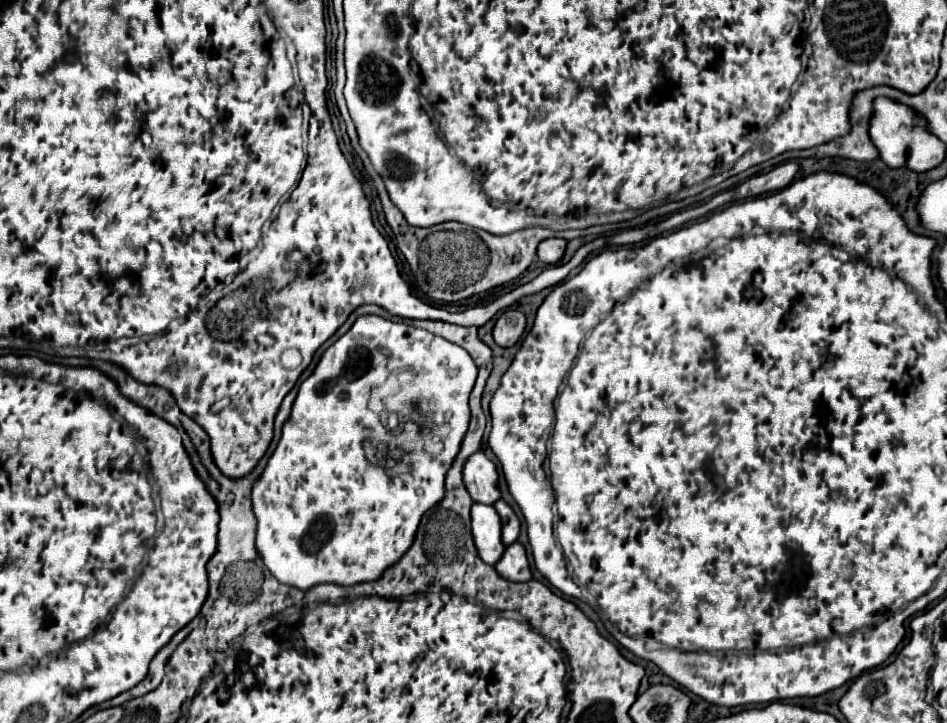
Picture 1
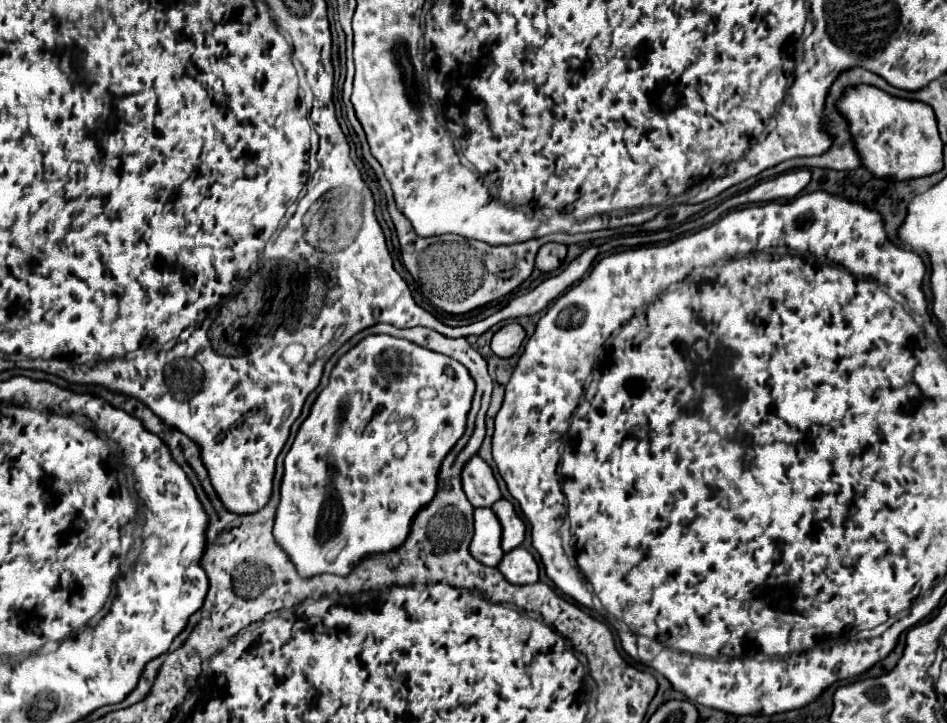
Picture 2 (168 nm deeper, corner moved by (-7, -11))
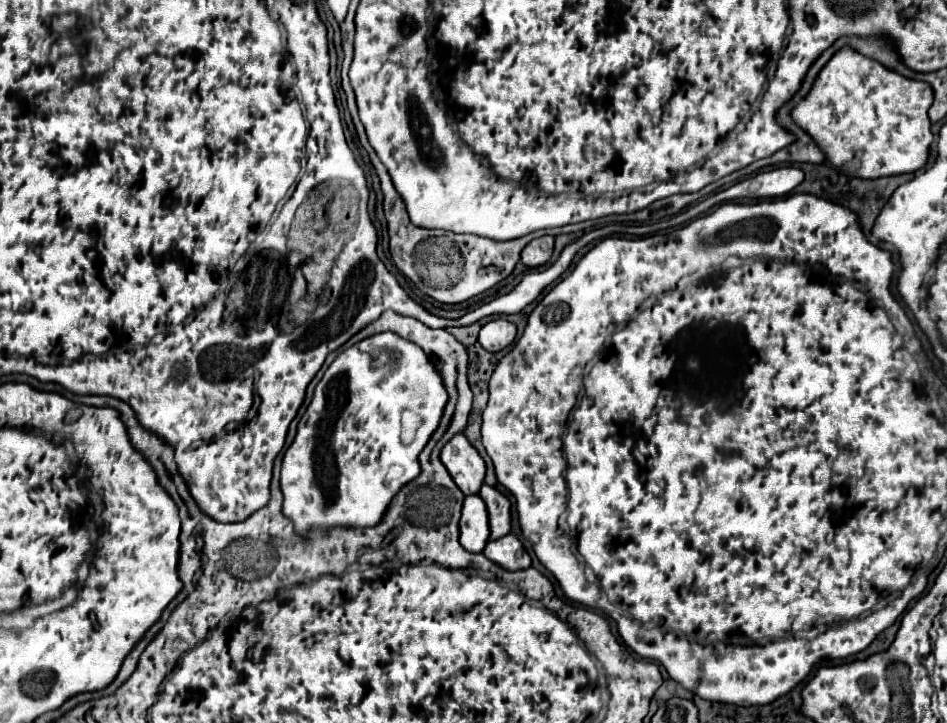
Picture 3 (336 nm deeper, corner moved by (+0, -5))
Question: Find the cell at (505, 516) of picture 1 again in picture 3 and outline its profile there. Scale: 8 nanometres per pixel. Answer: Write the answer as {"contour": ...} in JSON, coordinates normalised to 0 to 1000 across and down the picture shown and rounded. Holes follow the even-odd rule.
{"contour":[[[515,669],[507,675],[507,686],[515,703],[517,747],[534,741],[539,736],[539,692]]]}

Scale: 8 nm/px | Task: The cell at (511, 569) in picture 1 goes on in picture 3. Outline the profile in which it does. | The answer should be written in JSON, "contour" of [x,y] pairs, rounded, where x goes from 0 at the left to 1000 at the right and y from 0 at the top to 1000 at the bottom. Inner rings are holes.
{"contour":[[[534,739],[526,747],[517,747],[509,766],[534,788],[553,788],[560,783],[560,769],[543,739]]]}

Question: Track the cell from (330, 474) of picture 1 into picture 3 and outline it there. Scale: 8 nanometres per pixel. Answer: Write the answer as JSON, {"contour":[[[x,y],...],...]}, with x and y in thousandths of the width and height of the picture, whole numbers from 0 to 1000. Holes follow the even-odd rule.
{"contour":[[[403,459],[399,465],[391,465],[374,479],[370,479],[367,484],[363,484],[344,512],[344,517],[340,520],[340,526],[336,528],[334,539],[332,539],[332,550],[325,562],[325,567],[321,570],[321,575],[315,584],[315,600],[308,611],[308,617],[302,622],[300,636],[298,636],[298,653],[296,653],[296,669],[298,669],[298,680],[300,680],[300,711],[304,716],[308,716],[310,730],[317,741],[323,741],[329,730],[340,730],[346,733],[348,728],[395,728],[403,719],[403,711],[408,708],[408,700],[412,697],[412,689],[416,689],[416,683],[420,683],[420,678],[437,664],[441,658],[441,622],[446,622],[450,617],[450,611],[454,609],[456,598],[463,592],[465,586],[465,575],[471,559],[471,539],[463,523],[463,515],[458,512],[458,506],[454,503],[454,498],[450,495],[448,484],[444,479],[437,479],[437,473],[429,473],[427,467],[420,467],[418,462],[412,459]]]}

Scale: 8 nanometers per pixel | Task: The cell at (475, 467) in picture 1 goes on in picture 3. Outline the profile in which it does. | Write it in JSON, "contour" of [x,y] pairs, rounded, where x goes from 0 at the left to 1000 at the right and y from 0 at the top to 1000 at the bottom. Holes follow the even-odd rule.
{"contour":[[[490,600],[477,603],[475,611],[465,625],[467,642],[473,647],[475,658],[479,661],[482,672],[494,686],[494,683],[505,683],[509,667],[511,667],[511,653],[513,642],[505,622],[494,611]]]}

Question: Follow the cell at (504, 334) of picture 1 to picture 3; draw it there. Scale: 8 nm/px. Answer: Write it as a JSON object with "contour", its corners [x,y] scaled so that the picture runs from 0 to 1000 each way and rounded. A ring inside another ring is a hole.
{"contour":[[[517,443],[515,448],[509,451],[505,473],[515,484],[515,487],[528,487],[536,481],[545,467],[545,451],[536,443]]]}

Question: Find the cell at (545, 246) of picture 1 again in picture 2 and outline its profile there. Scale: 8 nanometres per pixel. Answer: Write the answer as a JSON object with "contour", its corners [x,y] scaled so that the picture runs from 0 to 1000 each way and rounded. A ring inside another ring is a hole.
{"contour":[[[576,337],[567,349],[565,368],[571,376],[582,376],[582,373],[588,373],[592,368],[592,362],[597,360],[597,354],[599,354],[599,340],[595,340],[595,337]]]}

